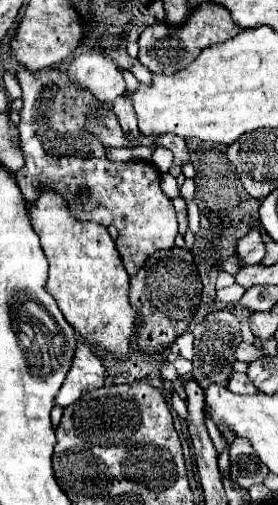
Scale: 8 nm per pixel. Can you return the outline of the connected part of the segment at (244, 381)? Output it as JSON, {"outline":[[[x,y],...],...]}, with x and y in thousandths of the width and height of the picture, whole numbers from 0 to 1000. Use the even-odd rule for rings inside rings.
{"outline":[[[842,739],[842,743],[827,747],[820,766],[827,766],[827,774],[849,778],[849,782],[921,782],[921,778],[935,778],[935,774],[899,758],[892,743],[878,743],[878,739]]]}

